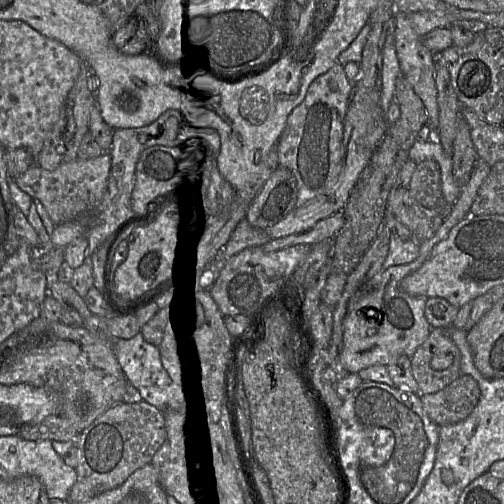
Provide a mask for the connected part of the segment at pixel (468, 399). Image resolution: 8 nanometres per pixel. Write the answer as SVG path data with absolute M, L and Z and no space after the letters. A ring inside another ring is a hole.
M460 375L444 389L420 395L428 417L438 426L451 425L465 420L477 406L480 387L469 375Z

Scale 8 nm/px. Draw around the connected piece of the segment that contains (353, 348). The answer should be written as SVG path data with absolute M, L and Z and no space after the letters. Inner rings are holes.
M478 161L442 226L432 238L420 244L419 256L413 262L391 266L366 282L362 289L363 296L352 306L343 320L341 362L348 373L358 373L377 364L388 366L396 363L401 356L411 358L428 338L432 329L424 314L428 298L410 296L400 289L400 282L404 277L418 270L435 246L442 242L458 223L470 215L471 206L491 168L486 162Z

